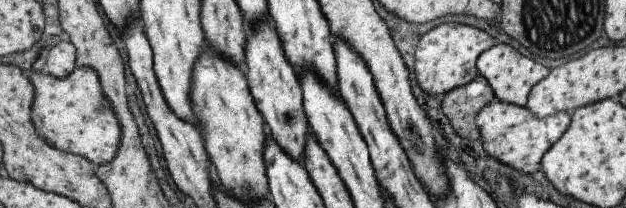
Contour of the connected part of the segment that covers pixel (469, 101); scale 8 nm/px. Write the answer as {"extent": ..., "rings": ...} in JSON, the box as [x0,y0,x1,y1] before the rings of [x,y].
{"extent":[440,75,493,141],"rings":[[[478,75],[473,81],[444,93],[440,108],[459,137],[475,141],[480,139],[475,114],[493,98],[487,80]]]}

